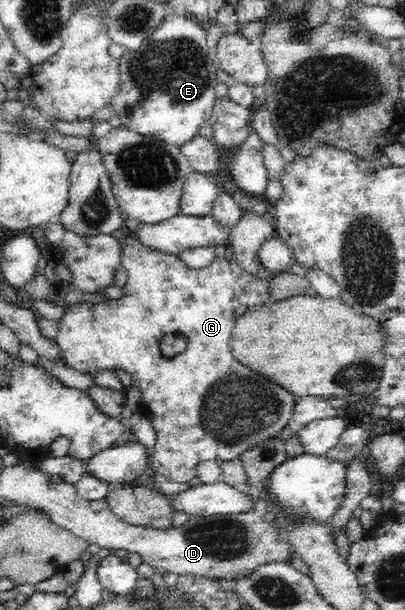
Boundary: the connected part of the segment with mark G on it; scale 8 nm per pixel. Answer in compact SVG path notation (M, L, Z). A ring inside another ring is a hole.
M132 236L124 240L121 265L127 270L122 297L96 304L82 302L67 306L57 322L55 341L64 364L78 372L124 370L132 376L132 385L140 396L138 408L148 414L156 431L149 472L161 474L169 482L188 483L198 476L198 466L204 462L239 461L250 450L278 439L282 430L293 423L297 396L284 390L284 386L272 378L256 374L232 353L232 330L238 320L236 310L238 306L255 308L271 303L267 280L244 272L233 257L214 258L210 266L200 270L188 268L177 254L148 248L138 237ZM170 333L185 336L187 346L184 352L168 358L162 355L160 342Z

